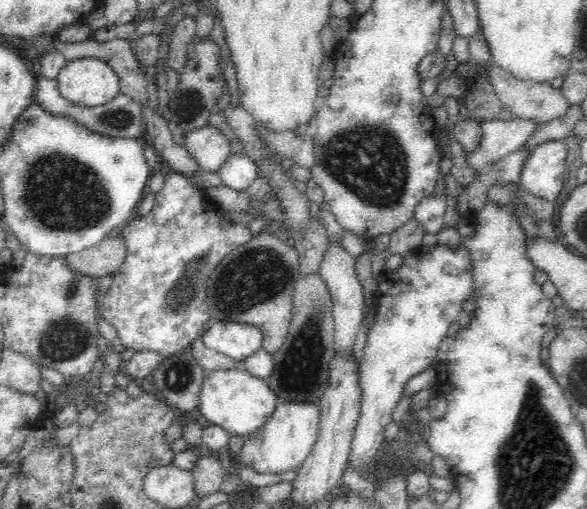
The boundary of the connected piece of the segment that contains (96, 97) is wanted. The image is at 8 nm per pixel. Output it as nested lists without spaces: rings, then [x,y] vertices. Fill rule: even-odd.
[[[99,58],[68,61],[56,80],[60,97],[80,107],[105,105],[120,93],[119,78],[111,66]]]

